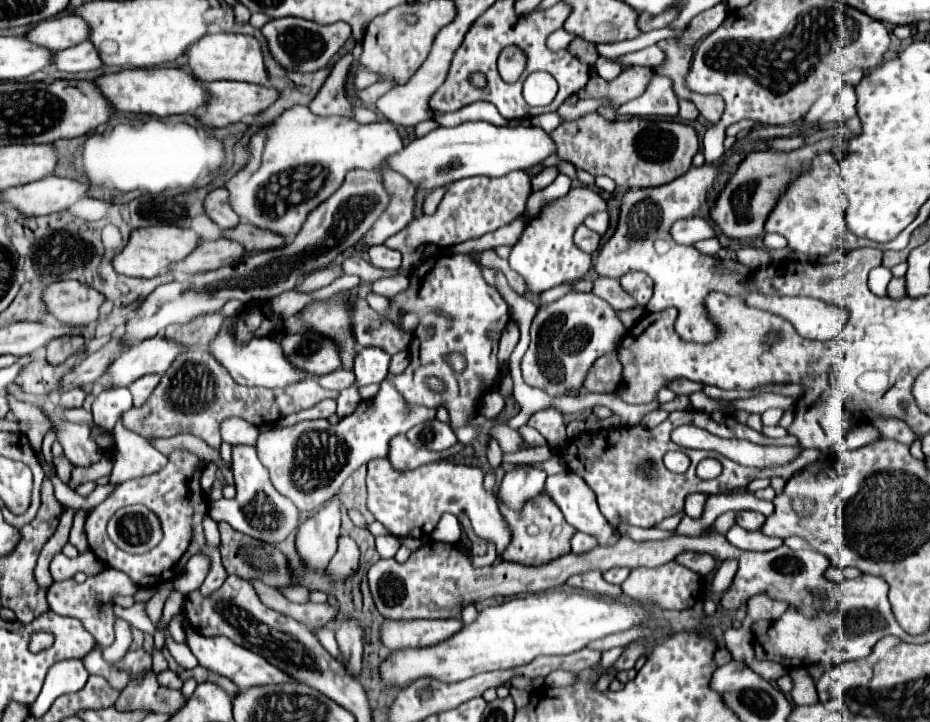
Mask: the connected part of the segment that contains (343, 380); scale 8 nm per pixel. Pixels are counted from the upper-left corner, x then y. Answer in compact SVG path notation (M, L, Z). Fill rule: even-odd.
M337 369L329 375L323 375L319 379L319 385L323 389L337 389L337 391L343 391L347 387L351 387L355 383L355 373L351 369Z

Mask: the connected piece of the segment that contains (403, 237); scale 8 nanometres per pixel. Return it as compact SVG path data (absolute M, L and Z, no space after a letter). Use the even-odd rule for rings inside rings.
M513 171L503 177L469 177L465 181L457 181L449 185L435 215L421 215L413 219L411 225L407 225L401 233L395 233L393 237L389 237L385 245L389 249L397 249L402 255L401 267L411 270L413 269L411 267L425 258L422 253L416 251L417 247L429 245L429 243L439 247L451 247L461 241L505 227L525 213L525 205L531 193L533 193L531 177L525 171Z

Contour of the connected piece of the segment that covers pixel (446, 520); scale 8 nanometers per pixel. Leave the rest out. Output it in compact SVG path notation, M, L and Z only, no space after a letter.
M445 515L445 517L441 517L441 521L437 523L437 527L431 535L433 535L433 539L437 539L441 543L457 543L461 537L461 525L455 515Z

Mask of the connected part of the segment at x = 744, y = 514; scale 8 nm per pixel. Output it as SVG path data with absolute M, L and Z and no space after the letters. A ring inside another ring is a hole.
M737 511L735 523L747 531L755 531L755 529L761 529L761 525L765 523L765 515L755 511Z

